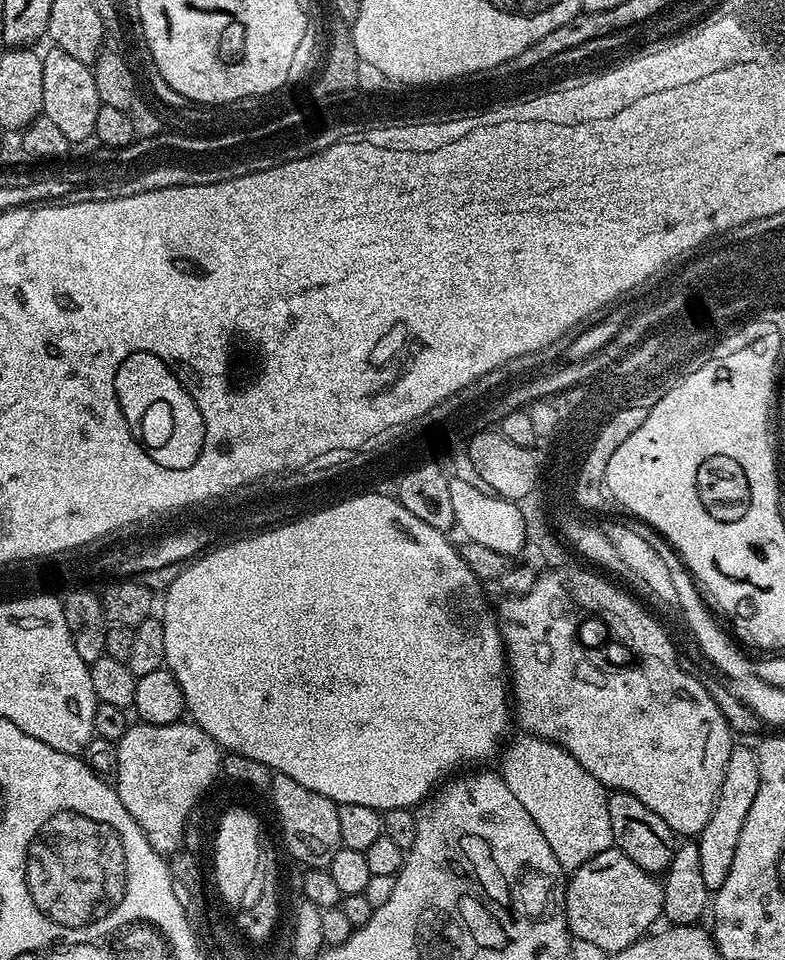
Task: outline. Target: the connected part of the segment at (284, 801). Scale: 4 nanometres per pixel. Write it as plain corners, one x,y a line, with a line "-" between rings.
281,772
273,775
270,795
289,854
298,863
304,864
305,869
327,868
334,854
342,847
338,834
338,806
330,798
314,790
306,790
302,782
294,782
294,778
286,778
286,774

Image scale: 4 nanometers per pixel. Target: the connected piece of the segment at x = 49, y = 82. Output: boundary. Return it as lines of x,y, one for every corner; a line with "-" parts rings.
49,47
49,52
43,53
44,65
42,66
42,106
44,107
43,115
50,118
50,122
54,122
54,126
58,126
58,130
62,130
62,134
66,134
66,138
70,142
76,140
92,140
95,130
95,122
97,121
99,108
101,106
98,98
98,86
92,77
92,68
89,65
78,62
72,58
70,54
64,53
58,47

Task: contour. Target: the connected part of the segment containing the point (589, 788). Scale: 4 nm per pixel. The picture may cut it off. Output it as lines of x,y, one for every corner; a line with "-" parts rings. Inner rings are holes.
538,738
538,788
526,792
526,782
510,782
510,794
522,802
526,814
534,818
534,826
542,830
542,838
554,850
554,858
566,870
582,866
588,859
613,847
610,810
608,809
609,789
594,778
562,746

